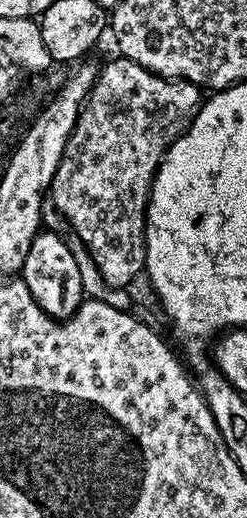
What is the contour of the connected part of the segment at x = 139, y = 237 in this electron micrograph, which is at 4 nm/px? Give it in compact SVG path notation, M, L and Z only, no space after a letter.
M124 58L116 59L111 61L106 68L102 67L98 71L97 81L93 83L93 88L85 99L84 106L81 107L81 112L75 122L75 130L70 134L67 146L63 150L63 158L55 170L55 178L51 185L51 199L63 218L73 227L73 232L89 248L89 252L98 264L99 273L107 284L128 289L132 280L137 275L140 277L145 270L145 207L149 205L149 185L153 182L153 176L161 164L161 158L164 156L165 150L171 147L174 140L188 128L190 120L197 113L197 109L201 107L203 92L195 84L187 84L180 80L165 80L162 76L157 76L154 72L148 72L143 66L139 66L135 62Z

